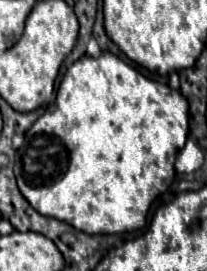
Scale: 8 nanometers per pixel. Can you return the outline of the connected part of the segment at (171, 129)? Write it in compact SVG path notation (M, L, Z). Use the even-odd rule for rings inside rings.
M102 52L102 56L92 58L92 56L82 56L80 60L76 60L68 72L64 74L58 92L56 92L56 106L54 110L48 110L40 122L36 120L32 124L32 128L24 134L24 146L18 150L16 154L16 180L18 180L18 188L22 192L22 196L30 202L30 206L50 218L62 220L66 224L70 224L72 228L86 232L86 234L122 234L122 232L132 232L138 230L146 224L146 214L150 204L154 202L154 198L162 192L168 190L168 186L172 184L176 170L174 170L174 160L178 156L178 152L184 148L186 140L189 137L189 105L188 100L178 92L172 90L166 84L148 80L146 76L142 76L134 66L126 64L124 60L120 60L118 56L110 54L110 52Z

